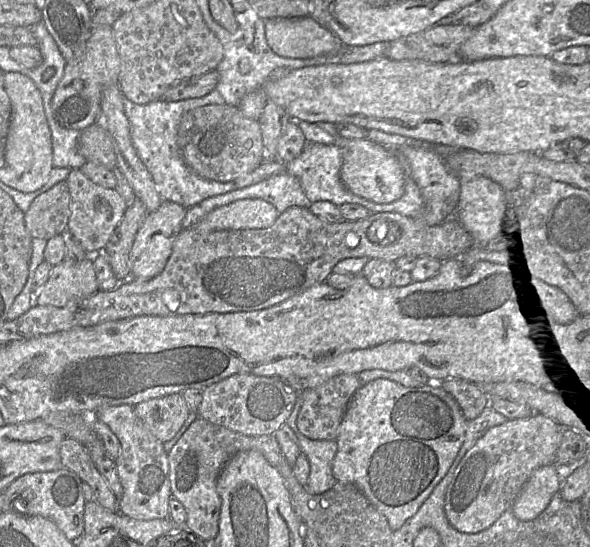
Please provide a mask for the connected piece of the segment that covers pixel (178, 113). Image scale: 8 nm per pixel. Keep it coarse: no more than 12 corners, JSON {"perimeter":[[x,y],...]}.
{"perimeter":[[216,89],[179,101],[123,96],[133,144],[163,200],[189,208],[239,189],[194,173],[177,129],[184,113],[225,103]]}

